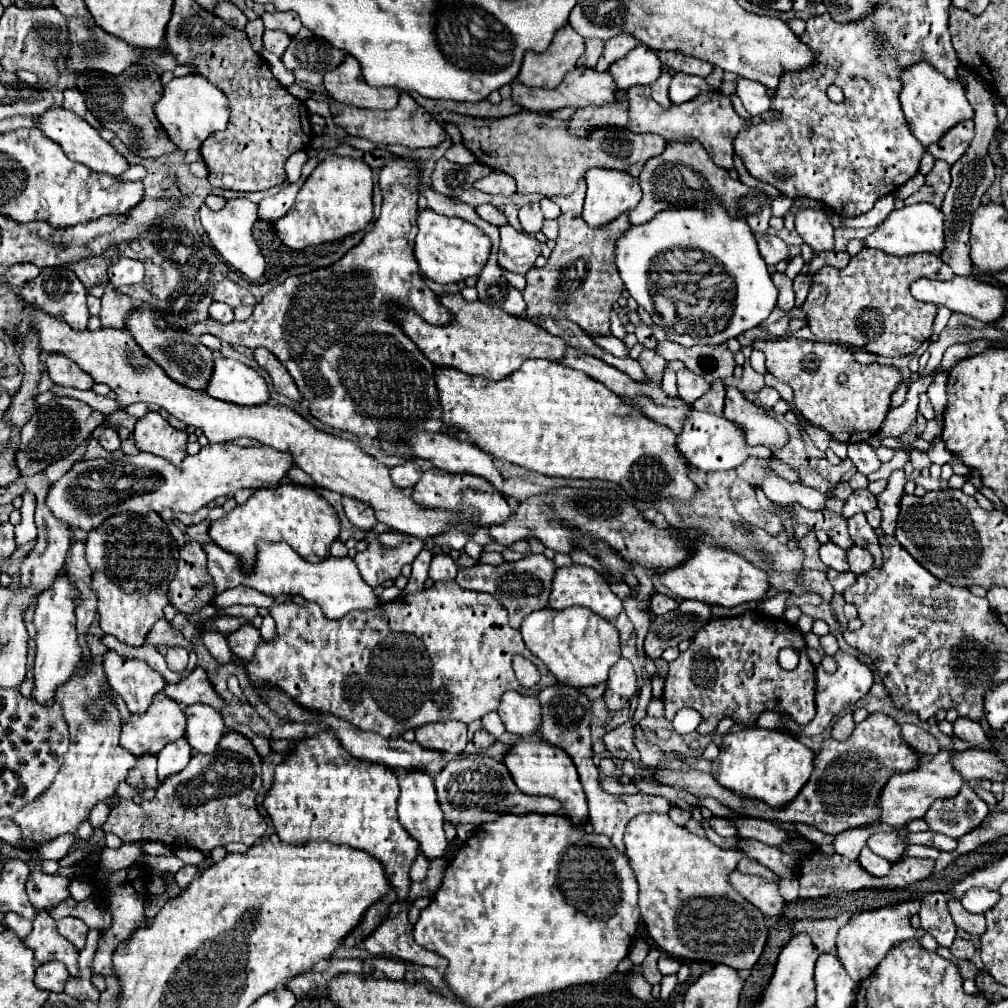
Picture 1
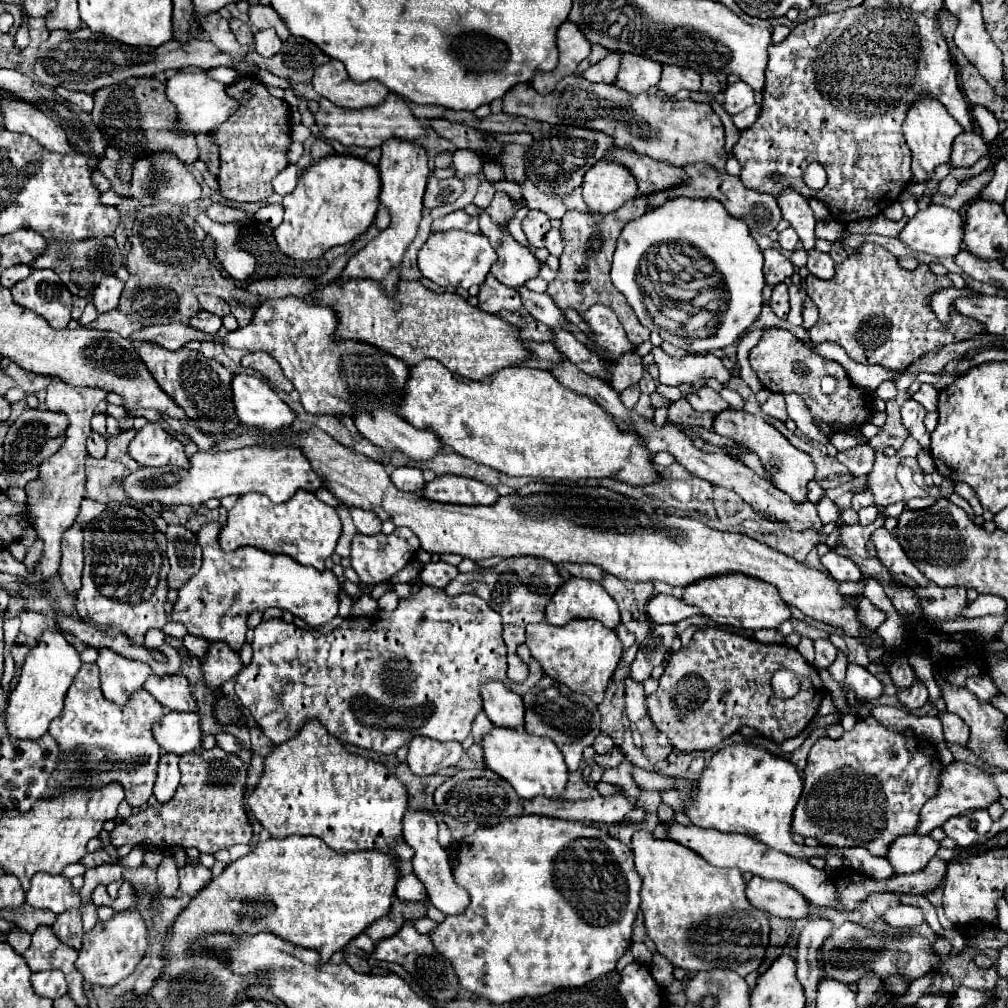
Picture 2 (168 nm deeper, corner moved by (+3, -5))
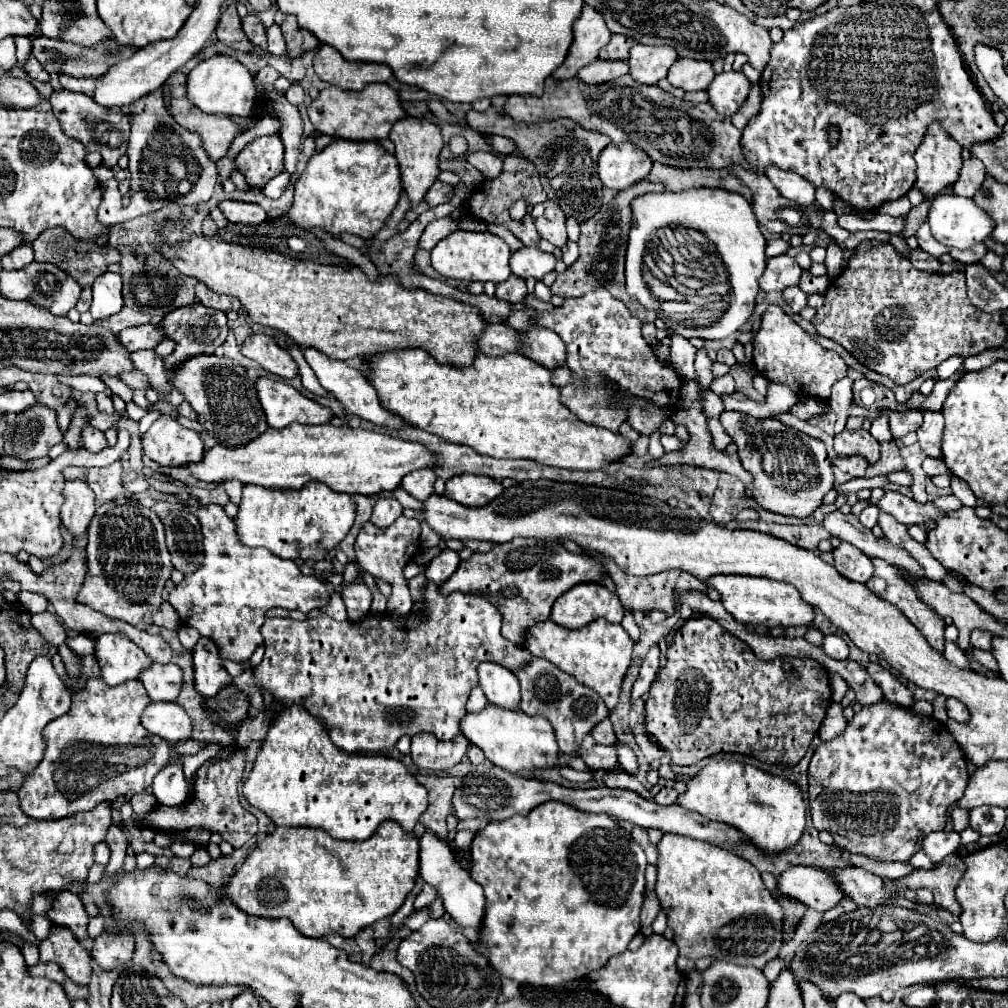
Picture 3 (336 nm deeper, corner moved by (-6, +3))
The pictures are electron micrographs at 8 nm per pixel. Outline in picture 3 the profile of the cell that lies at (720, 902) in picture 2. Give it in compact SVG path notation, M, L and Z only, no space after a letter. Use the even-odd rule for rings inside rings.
M664 835L658 845L658 881L656 895L666 909L668 927L674 931L674 943L682 957L714 957L736 965L754 965L762 969L778 957L782 947L782 907L764 887L760 871L748 861L716 847L682 835Z

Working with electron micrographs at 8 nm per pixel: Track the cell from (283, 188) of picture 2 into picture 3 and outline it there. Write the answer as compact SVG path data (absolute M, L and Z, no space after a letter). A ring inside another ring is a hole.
M284 171L284 173L276 175L274 179L270 179L270 181L266 183L266 185L262 187L262 193L264 193L266 197L270 197L270 199L278 199L278 197L286 191L288 183L290 183L290 175Z

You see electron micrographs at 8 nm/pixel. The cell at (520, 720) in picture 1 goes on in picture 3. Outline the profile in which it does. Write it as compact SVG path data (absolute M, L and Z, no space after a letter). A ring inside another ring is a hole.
M482 663L478 665L478 679L490 703L504 709L518 709L520 683L510 669L494 663Z

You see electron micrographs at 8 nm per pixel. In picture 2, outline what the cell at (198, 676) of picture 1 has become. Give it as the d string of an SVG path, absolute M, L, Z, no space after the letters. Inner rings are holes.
M183 673L167 677L151 675L143 689L149 691L169 711L197 711L197 701L191 693L189 679Z

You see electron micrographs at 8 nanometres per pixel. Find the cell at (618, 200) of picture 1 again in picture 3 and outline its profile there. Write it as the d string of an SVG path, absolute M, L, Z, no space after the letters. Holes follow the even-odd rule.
M610 143L598 159L598 177L600 181L616 191L622 191L638 181L642 181L652 169L652 161L644 149L638 149L634 143Z

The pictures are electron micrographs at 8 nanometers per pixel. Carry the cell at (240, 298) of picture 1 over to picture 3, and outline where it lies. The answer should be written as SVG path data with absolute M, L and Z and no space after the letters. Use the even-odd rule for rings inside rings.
M198 283L196 285L196 299L206 305L206 307L212 307L212 309L220 309L220 311L230 311L230 309L240 309L240 303L238 299L234 297L226 297L226 295L218 295L214 291L210 291L204 283Z

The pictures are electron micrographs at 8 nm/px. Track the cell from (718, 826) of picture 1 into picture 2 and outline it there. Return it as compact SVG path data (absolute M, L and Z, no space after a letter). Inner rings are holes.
M737 741L719 749L699 777L699 793L695 805L683 797L685 781L679 783L681 799L687 807L687 817L697 827L711 827L725 833L741 833L765 843L771 849L801 857L799 845L791 839L793 809L803 791L799 769L783 757L753 745L751 741Z

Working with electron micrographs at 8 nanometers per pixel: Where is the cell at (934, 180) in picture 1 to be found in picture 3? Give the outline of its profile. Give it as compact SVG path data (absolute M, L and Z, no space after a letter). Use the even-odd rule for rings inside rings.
M970 157L962 165L960 177L958 177L956 185L954 185L954 193L962 195L962 197L974 197L974 193L982 185L984 177L986 177L986 169L984 169L982 161L978 161L976 157Z

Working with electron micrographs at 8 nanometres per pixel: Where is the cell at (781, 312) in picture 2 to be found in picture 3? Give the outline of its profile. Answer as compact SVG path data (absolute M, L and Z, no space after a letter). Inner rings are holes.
M800 287L784 289L782 295L784 295L784 301L792 307L794 313L800 313L800 311L806 307L806 293L804 293Z

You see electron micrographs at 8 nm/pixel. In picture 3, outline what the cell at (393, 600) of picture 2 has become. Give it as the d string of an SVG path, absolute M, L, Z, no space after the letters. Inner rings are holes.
M398 517L390 527L380 529L374 523L366 523L356 539L356 561L358 567L368 571L372 577L378 577L386 583L392 585L392 593L387 600L387 612L390 615L406 617L413 607L408 581L404 579L404 567L412 561L420 547L420 521L418 519L408 519L408 517Z

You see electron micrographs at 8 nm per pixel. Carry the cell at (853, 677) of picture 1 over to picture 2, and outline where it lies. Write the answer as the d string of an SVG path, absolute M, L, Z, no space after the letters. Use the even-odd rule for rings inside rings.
M851 663L845 673L845 681L841 683L843 691L847 693L849 689L855 693L855 699L877 699L883 693L881 681L871 675L865 667Z

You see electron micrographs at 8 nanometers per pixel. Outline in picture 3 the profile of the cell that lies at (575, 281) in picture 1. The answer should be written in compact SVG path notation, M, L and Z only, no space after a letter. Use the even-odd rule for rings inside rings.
M642 179L642 181L638 181L638 185L632 185L630 189L624 189L622 193L618 193L610 205L604 205L600 213L596 213L590 221L580 225L580 241L578 241L580 257L572 267L568 267L564 273L560 273L556 277L554 285L550 287L552 293L556 293L564 299L570 299L570 297L582 297L588 291L604 287L604 289L610 289L610 293L616 299L622 299L622 303L626 303L630 313L634 313L642 323L656 319L656 313L638 305L638 301L634 301L634 297L630 297L624 287L624 255L626 255L626 245L628 245L628 229L630 229L630 221L632 221L630 203L634 197L650 193L650 191L664 191L664 185Z

